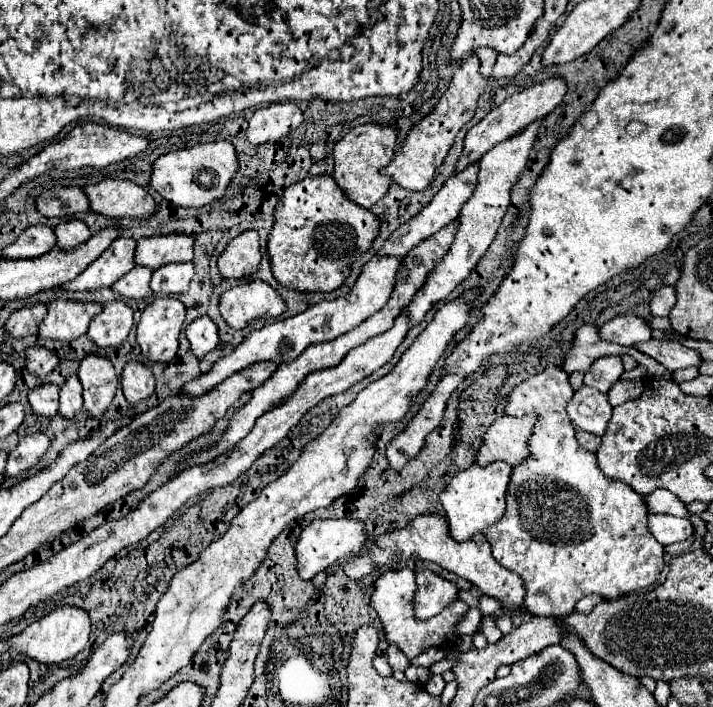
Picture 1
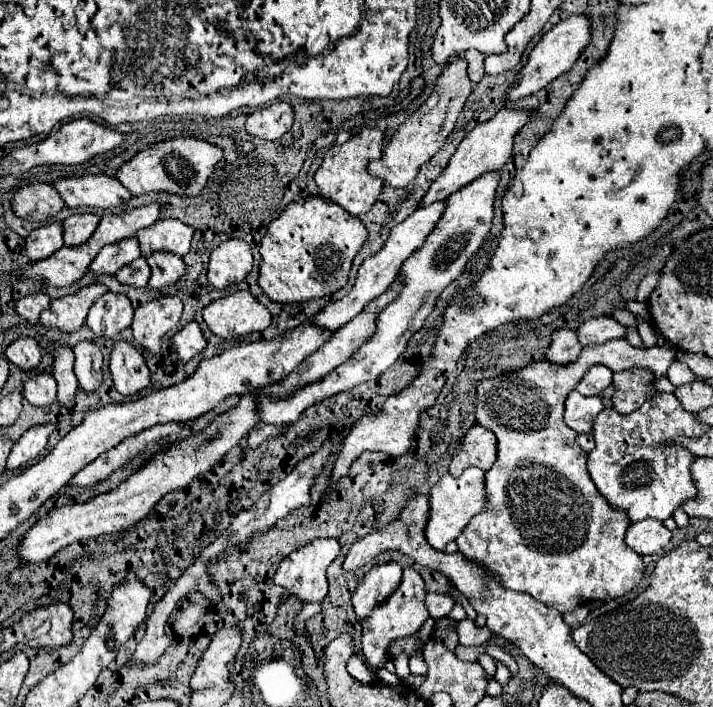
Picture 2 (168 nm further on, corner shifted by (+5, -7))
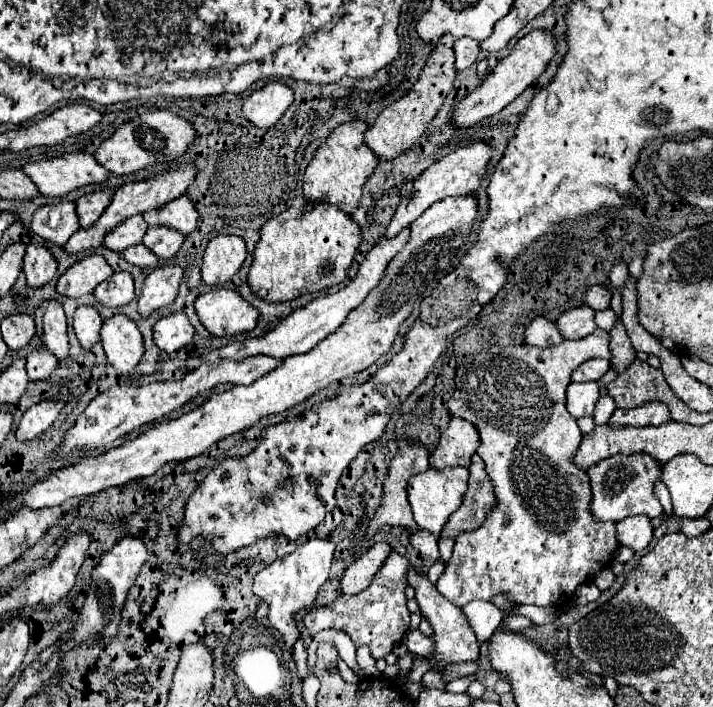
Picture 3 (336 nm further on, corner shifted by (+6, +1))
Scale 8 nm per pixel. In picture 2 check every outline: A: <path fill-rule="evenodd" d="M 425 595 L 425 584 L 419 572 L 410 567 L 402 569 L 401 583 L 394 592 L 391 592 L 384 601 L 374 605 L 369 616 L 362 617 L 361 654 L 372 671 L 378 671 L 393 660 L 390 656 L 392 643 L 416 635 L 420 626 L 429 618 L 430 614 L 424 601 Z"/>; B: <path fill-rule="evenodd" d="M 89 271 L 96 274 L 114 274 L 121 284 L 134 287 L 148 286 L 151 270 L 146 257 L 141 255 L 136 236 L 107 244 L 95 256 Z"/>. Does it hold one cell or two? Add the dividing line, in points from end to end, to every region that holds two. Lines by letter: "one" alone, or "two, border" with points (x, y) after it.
A: one
B: two, border (142, 255), (126, 263), (114, 275)

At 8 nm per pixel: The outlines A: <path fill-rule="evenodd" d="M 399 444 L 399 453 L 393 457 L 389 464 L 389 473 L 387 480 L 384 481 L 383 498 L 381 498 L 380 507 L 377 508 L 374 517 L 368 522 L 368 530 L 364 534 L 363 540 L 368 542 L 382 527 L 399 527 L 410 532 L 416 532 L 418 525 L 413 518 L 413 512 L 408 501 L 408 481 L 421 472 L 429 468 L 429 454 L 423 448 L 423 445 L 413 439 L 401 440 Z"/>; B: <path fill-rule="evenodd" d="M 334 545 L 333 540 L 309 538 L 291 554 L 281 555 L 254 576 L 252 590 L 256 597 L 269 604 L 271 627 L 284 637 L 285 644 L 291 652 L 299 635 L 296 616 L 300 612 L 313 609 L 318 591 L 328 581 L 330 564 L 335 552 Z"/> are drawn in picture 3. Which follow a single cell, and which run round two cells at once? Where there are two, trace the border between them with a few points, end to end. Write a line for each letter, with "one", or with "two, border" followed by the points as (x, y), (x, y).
A: one
B: one

